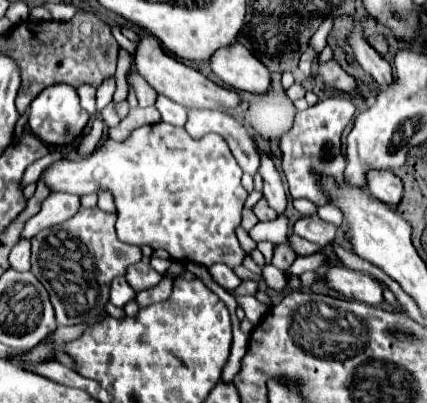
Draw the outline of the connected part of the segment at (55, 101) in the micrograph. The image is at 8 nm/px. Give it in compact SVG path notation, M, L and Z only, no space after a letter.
M54 84L52 88L44 88L44 92L36 96L36 100L30 104L30 110L28 110L28 126L32 134L38 136L42 142L56 144L56 146L70 144L74 142L74 138L82 136L88 120L90 120L90 114L80 106L80 96L76 88L68 84Z

